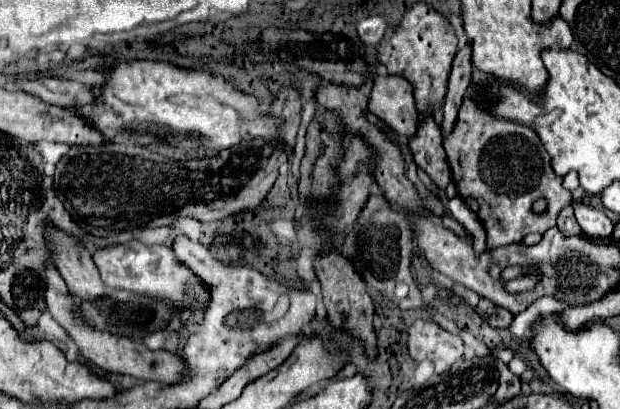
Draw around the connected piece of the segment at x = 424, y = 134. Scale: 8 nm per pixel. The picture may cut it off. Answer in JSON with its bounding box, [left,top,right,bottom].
[408,116,452,190]

